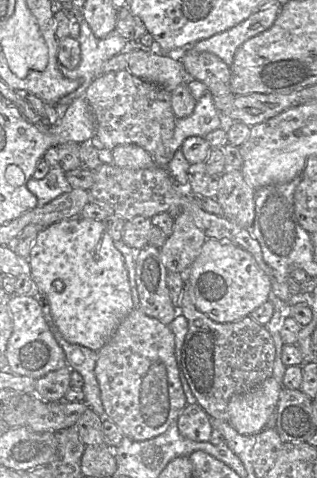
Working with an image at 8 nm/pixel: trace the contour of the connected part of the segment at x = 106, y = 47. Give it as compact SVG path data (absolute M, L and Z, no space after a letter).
M76 19L76 22L79 23L77 41L81 51L80 63L73 70L68 70L58 63L58 69L66 78L80 81L80 86L54 104L58 120L68 105L75 99L84 97L92 81L102 75L102 65L113 56L129 49L128 47L133 47L134 44L126 41L114 30L104 38L97 38L84 20Z

